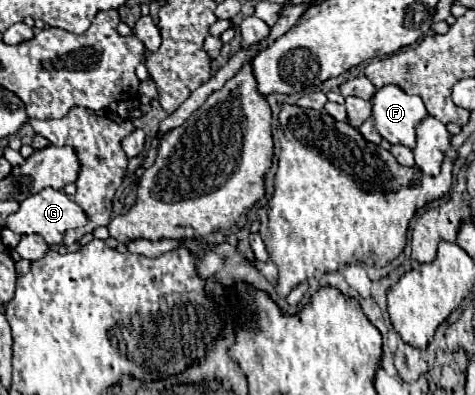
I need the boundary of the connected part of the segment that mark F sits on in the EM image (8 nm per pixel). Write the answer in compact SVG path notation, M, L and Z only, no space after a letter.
M383 86L371 102L377 132L391 144L415 148L415 128L429 116L423 100L407 94L399 86Z

